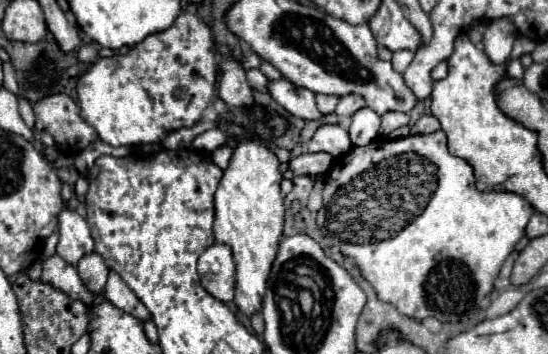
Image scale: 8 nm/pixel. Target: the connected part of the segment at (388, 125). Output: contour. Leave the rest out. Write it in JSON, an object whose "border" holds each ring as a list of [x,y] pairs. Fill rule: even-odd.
{"border":[[[387,112],[381,116],[381,128],[379,128],[379,134],[381,136],[389,136],[395,128],[399,126],[405,126],[409,124],[409,116],[403,114],[403,112]]]}

